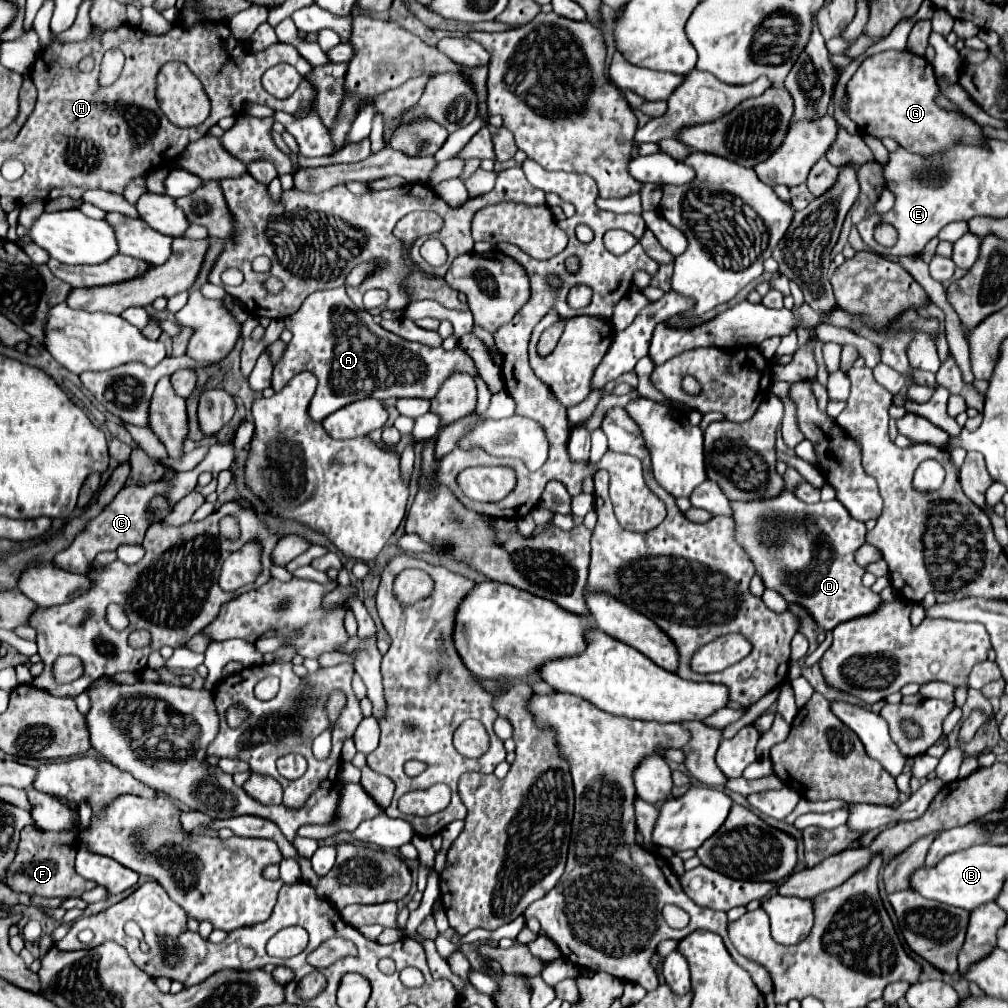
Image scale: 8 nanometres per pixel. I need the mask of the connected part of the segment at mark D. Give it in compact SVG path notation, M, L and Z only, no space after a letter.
M785 490L779 498L767 502L733 502L733 520L739 526L739 542L755 562L757 574L761 574L767 588L783 594L787 602L797 602L805 606L817 624L825 630L833 630L837 624L857 618L859 614L871 614L879 606L879 594L871 592L861 584L865 570L855 562L855 550L865 542L865 524L853 520L847 508L837 500L805 504L795 494Z

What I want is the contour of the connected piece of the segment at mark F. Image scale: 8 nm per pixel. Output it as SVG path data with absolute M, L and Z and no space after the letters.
M23 828L17 858L11 864L11 870L7 870L7 884L15 892L25 892L25 894L43 896L43 898L81 896L85 890L91 890L97 884L81 878L75 872L75 852L77 850L73 848L73 838L65 834L51 834L45 830Z

